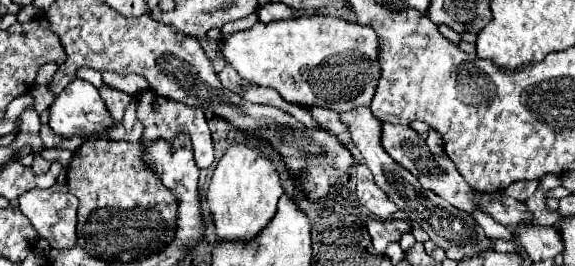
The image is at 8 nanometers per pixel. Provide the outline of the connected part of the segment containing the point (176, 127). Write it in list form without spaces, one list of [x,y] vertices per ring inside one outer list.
[[[145,89],[137,97],[137,121],[143,125],[141,141],[155,141],[155,139],[175,139],[175,135],[187,133],[191,135],[193,143],[193,157],[199,169],[207,169],[213,163],[213,141],[205,121],[205,113],[199,107],[187,107],[185,103],[175,103],[167,97],[159,97],[155,91]]]

